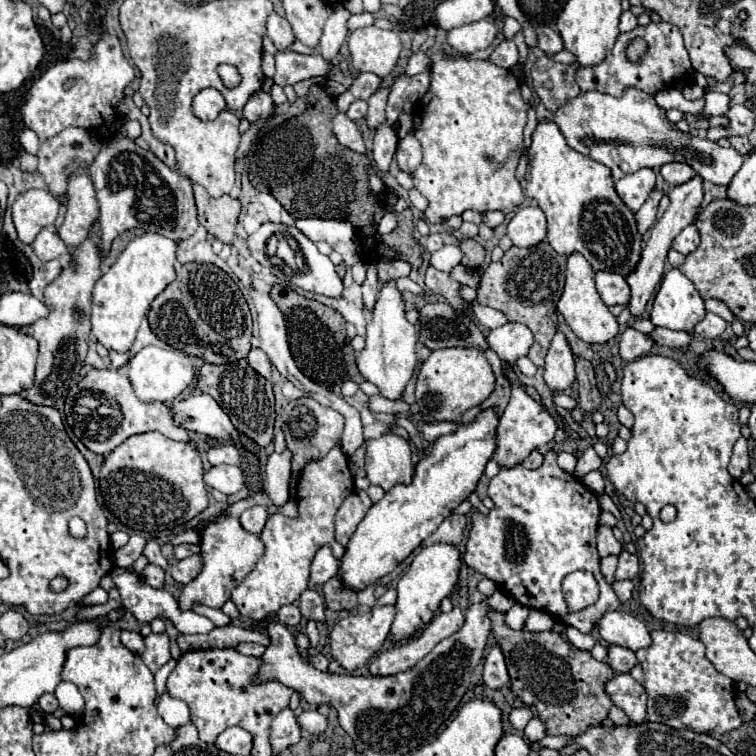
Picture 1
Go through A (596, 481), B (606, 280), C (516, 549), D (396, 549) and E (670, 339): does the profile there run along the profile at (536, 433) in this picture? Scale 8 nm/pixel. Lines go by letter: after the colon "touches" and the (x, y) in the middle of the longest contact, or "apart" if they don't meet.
A: apart
B: apart
C: touches (511, 467)
D: touches (495, 436)
E: apart

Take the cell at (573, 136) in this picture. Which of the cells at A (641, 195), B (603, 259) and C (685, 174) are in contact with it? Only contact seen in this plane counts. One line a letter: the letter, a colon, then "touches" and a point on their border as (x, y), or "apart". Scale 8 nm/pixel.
A: touches (632, 172)
B: touches (580, 152)
C: touches (680, 161)

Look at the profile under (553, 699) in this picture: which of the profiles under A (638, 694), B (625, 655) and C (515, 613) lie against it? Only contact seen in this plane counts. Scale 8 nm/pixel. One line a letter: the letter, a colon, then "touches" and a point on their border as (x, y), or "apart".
A: touches (606, 690)
B: touches (611, 667)
C: touches (508, 625)

